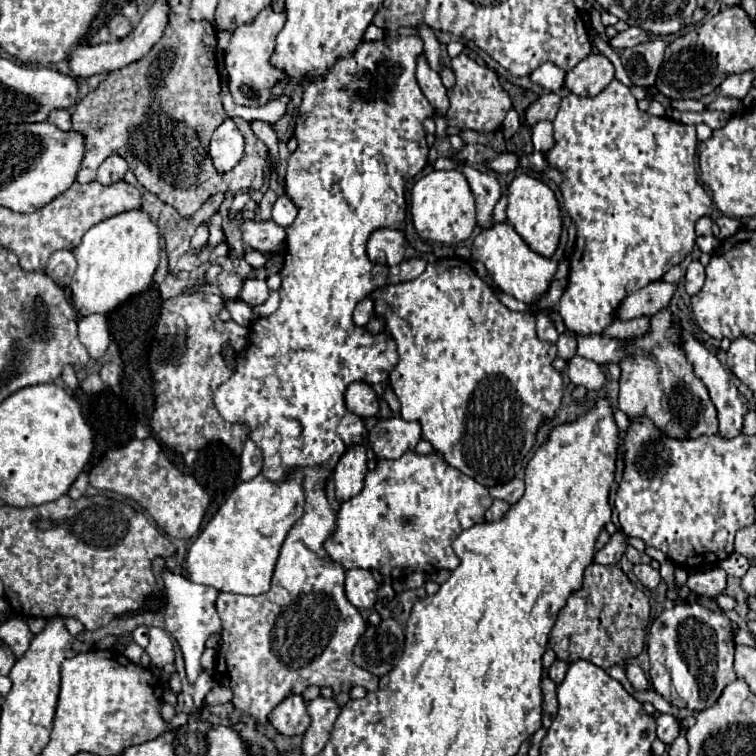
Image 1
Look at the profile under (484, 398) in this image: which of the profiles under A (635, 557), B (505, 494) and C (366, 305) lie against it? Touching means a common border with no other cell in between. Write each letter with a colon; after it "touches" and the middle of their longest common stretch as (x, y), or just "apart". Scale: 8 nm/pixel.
A: apart
B: touches (503, 482)
C: touches (372, 302)

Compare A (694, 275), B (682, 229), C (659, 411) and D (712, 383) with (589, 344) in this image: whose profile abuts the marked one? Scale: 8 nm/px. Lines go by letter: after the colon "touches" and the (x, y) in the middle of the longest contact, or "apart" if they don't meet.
A: apart
B: touches (588, 334)
C: touches (622, 350)
D: apart

